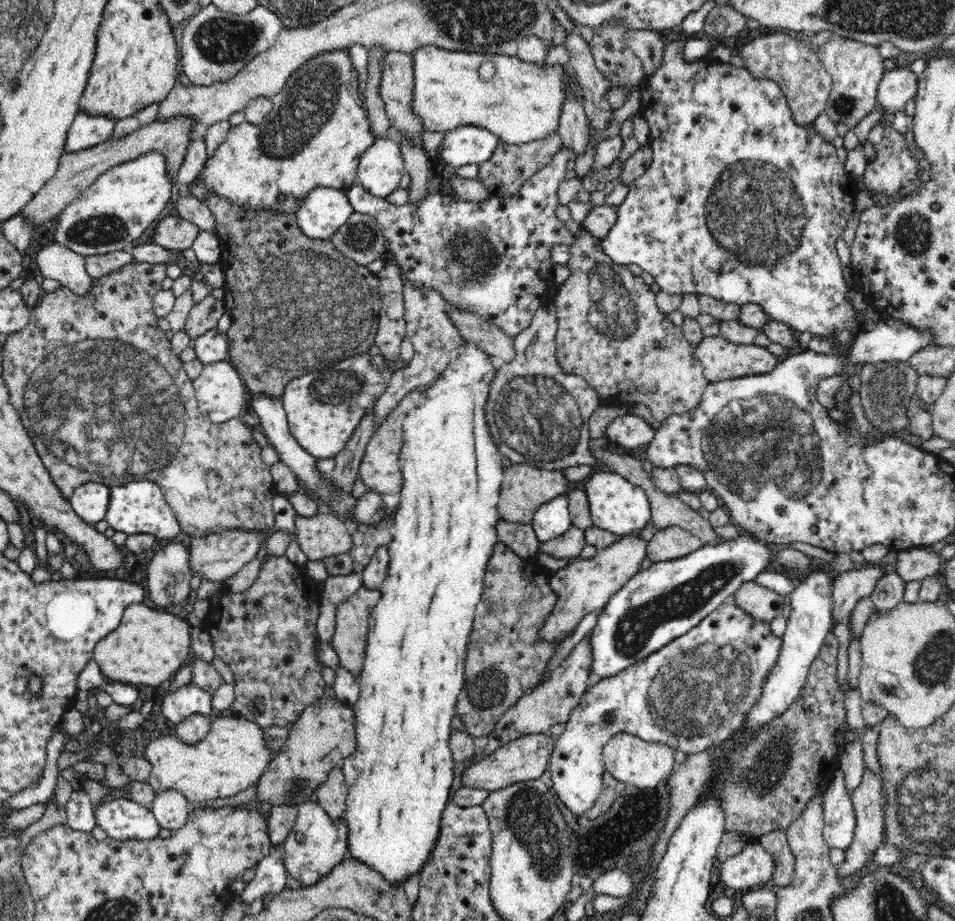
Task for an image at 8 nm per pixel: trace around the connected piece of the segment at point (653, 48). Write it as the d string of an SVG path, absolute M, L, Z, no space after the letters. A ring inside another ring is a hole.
M630 29L626 43L632 53L642 61L646 78L660 66L667 39L665 34L656 30Z

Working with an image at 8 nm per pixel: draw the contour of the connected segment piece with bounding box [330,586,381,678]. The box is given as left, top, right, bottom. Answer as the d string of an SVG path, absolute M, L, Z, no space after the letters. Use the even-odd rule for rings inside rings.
M362 586L356 594L338 604L336 610L334 610L336 618L330 645L338 655L338 665L357 678L361 673L365 659L370 612L380 601L380 598L379 590L369 590Z

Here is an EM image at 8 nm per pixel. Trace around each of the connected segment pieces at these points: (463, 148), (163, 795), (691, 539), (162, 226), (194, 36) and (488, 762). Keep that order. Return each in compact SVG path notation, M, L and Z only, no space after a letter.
M461 126L445 133L436 152L448 166L457 169L459 166L488 160L499 139L485 128Z
M175 790L159 792L154 797L151 808L158 825L171 831L188 823L191 810L186 797Z
M670 526L660 529L652 540L647 542L646 557L652 563L676 559L700 548L702 544L700 539L686 530L678 526Z
M169 216L162 219L156 227L154 240L163 248L184 251L192 247L200 232L193 222Z
M210 4L186 22L181 34L180 64L193 85L228 82L254 57L274 48L283 29L280 18L262 6L256 6L244 15L234 15Z
M550 733L528 734L516 740L511 740L502 748L491 752L490 756L482 757L461 773L461 786L482 789L488 792L520 781L541 778L542 772L548 767L548 758L555 747Z

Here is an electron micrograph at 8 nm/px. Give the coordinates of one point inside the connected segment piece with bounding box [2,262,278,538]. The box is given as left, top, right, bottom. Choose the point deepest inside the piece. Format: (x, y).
(104, 397)

